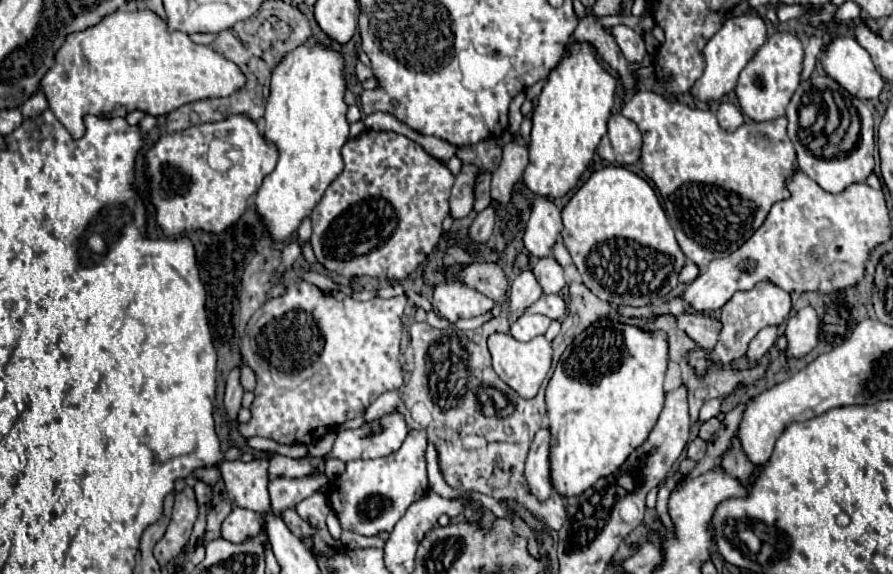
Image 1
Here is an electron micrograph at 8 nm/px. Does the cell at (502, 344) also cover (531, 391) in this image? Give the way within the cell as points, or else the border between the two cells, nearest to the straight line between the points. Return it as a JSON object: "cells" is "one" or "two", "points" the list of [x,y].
{"cells":"one","points":[[503,354],[527,382]]}

